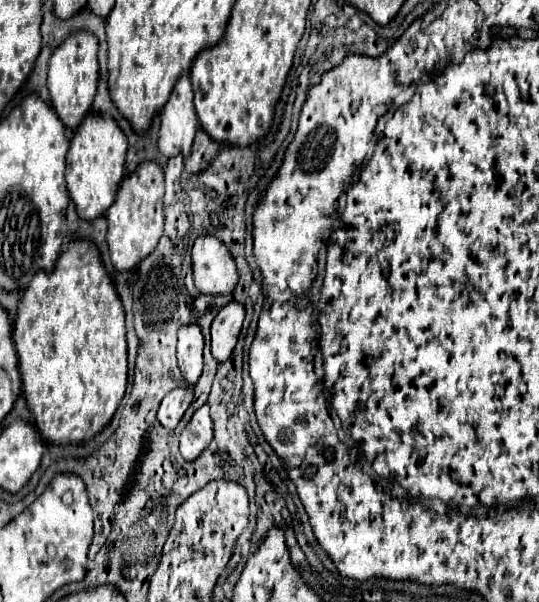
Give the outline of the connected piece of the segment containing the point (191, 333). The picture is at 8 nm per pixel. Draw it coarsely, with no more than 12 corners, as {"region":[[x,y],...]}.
{"region":[[197,323],[179,329],[177,361],[195,385],[203,371],[203,333]]}

